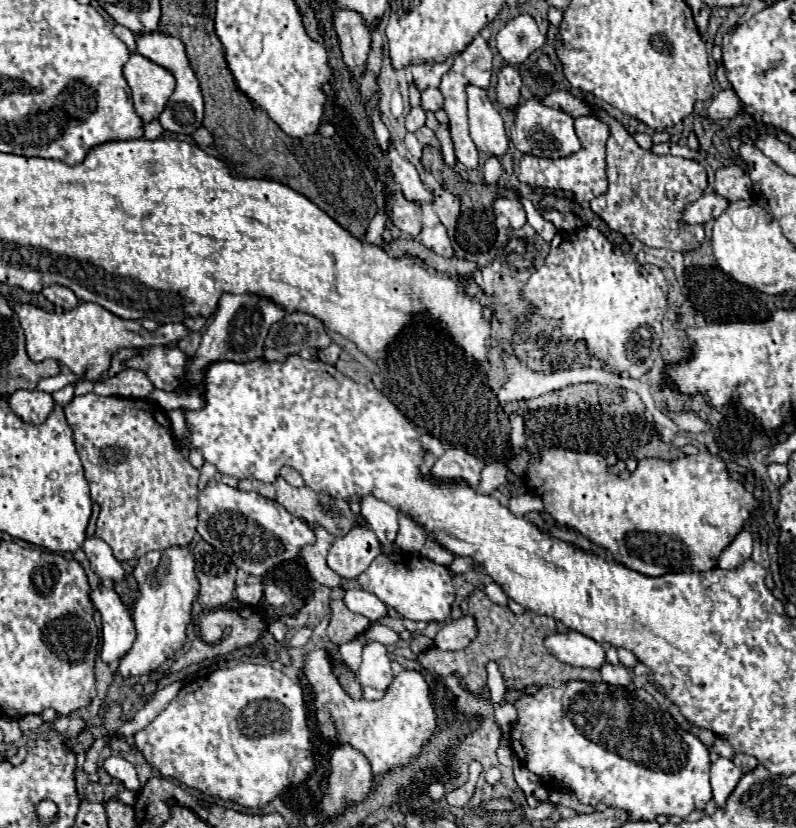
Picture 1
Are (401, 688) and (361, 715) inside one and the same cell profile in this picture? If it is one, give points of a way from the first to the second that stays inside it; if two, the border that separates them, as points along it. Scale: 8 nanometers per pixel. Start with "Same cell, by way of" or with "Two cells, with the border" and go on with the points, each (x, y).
Same cell, by way of (363, 715)

